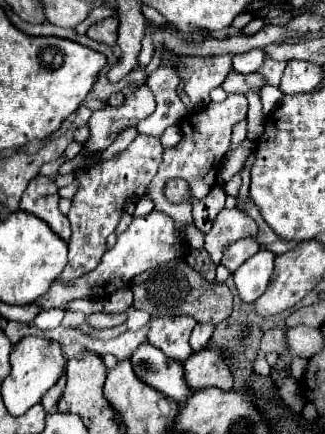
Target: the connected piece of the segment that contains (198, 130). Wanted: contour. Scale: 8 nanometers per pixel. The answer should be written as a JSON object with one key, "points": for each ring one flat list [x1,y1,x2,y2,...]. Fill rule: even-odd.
{"points":[[228,95,222,103,210,103,206,109,202,111,196,111,196,113,188,113,186,117,182,117,180,121,180,131,182,131,182,141,176,145,176,147,170,147,170,149,164,149,164,155,162,155,162,163,160,163,160,169,158,173,154,175,152,183,148,185,144,197,150,197,152,203,154,203,154,209,160,211,160,213,166,213,170,219,174,219,174,225,176,225,176,239,178,239,178,257,184,259,186,253,188,253,188,243,186,243,186,227,188,225,194,225,194,217,192,217,192,205,190,203,182,203,182,205,174,205,170,201,166,201,162,189,164,189,164,183,168,179,174,179,174,177,182,177,184,181,188,181,190,185,190,191,192,191,192,197,194,199,204,199,210,189,216,185,218,181,218,169,220,169,220,163,224,159,224,155,230,151,230,137,232,137,232,127,246,119,246,113,248,113,248,101,244,95]]}

